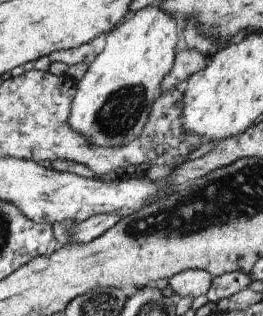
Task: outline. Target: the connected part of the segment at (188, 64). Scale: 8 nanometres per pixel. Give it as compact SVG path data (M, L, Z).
M187 49L177 52L172 64L172 69L167 73L160 84L160 92L165 92L170 88L181 84L183 80L189 78L192 74L203 70L207 64L207 57L198 50Z

